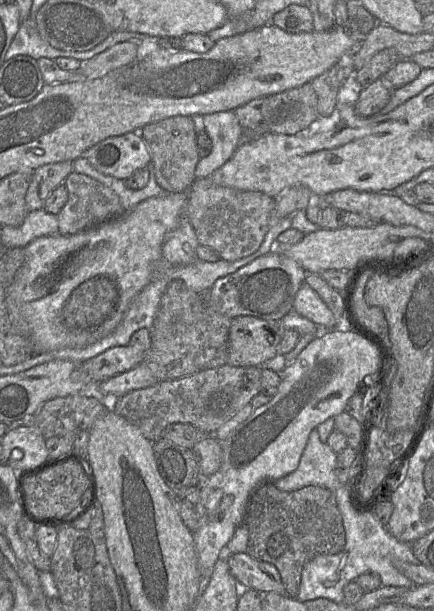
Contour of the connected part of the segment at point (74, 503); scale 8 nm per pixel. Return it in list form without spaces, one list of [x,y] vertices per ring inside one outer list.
[[[69,459],[22,482],[22,493],[27,509],[37,517],[62,518],[79,511],[90,497],[90,481],[80,463]]]

